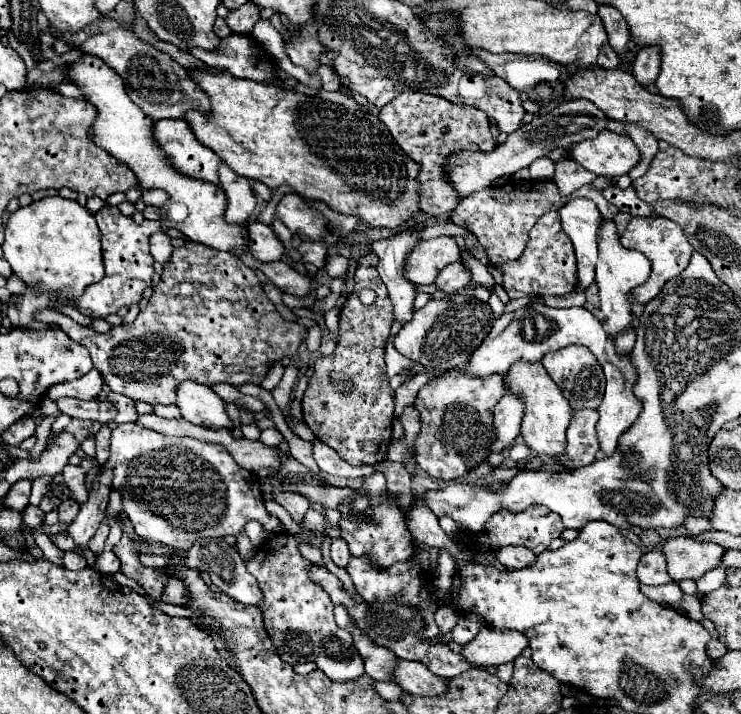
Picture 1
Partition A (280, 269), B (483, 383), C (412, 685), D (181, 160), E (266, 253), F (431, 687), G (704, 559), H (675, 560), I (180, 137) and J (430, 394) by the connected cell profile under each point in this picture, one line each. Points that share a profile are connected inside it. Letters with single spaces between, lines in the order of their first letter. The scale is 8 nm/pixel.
A
B J
C F
D I
E
G H

